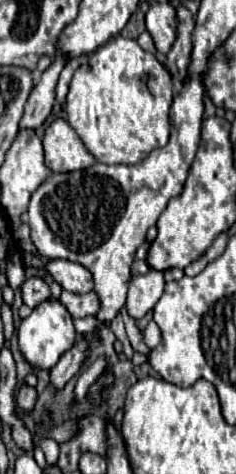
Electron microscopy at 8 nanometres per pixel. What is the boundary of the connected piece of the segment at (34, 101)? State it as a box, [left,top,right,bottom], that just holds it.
[20,57,68,129]

